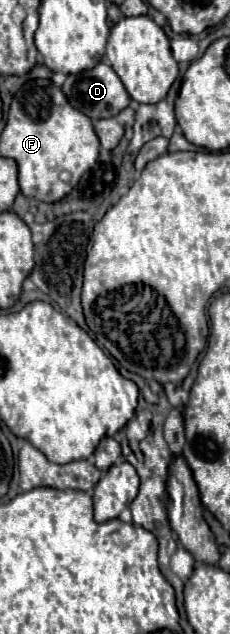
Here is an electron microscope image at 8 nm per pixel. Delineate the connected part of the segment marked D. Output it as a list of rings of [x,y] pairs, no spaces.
[[[99,62],[91,70],[69,74],[61,88],[69,102],[91,120],[111,118],[131,102],[123,82],[105,62]]]

